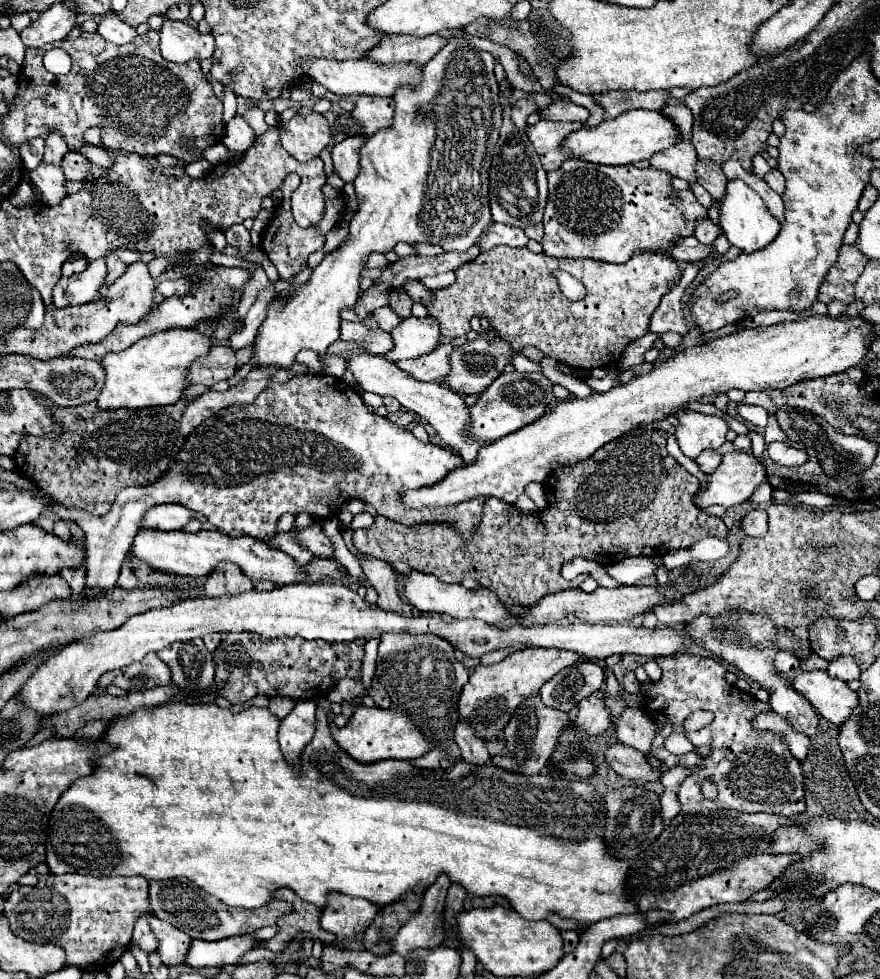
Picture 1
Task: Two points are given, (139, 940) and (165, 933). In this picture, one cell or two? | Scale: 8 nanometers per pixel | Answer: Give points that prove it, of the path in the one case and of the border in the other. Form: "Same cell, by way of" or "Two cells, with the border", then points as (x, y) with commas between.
Two cells, with the border (149, 916), (149, 926), (151, 927), (151, 930), (153, 931), (153, 934), (156, 936), (158, 942), (156, 952)

